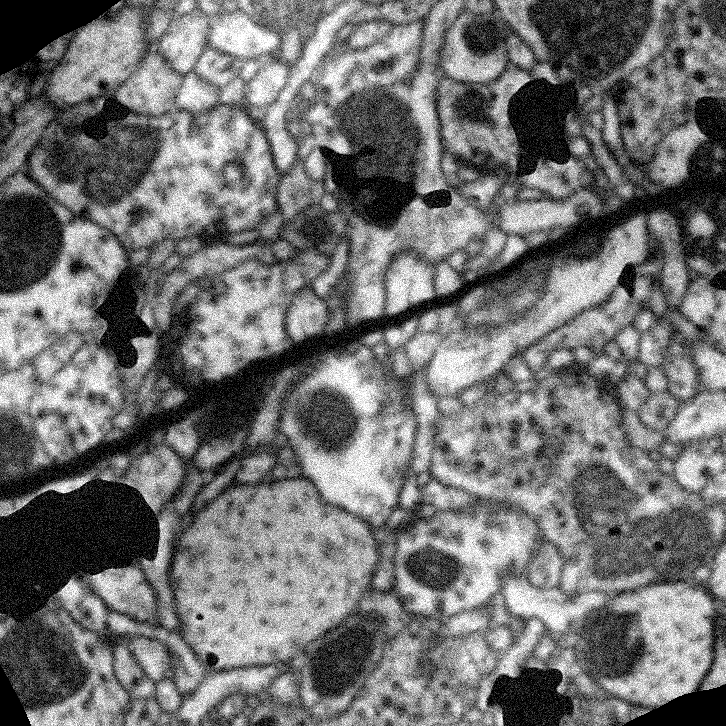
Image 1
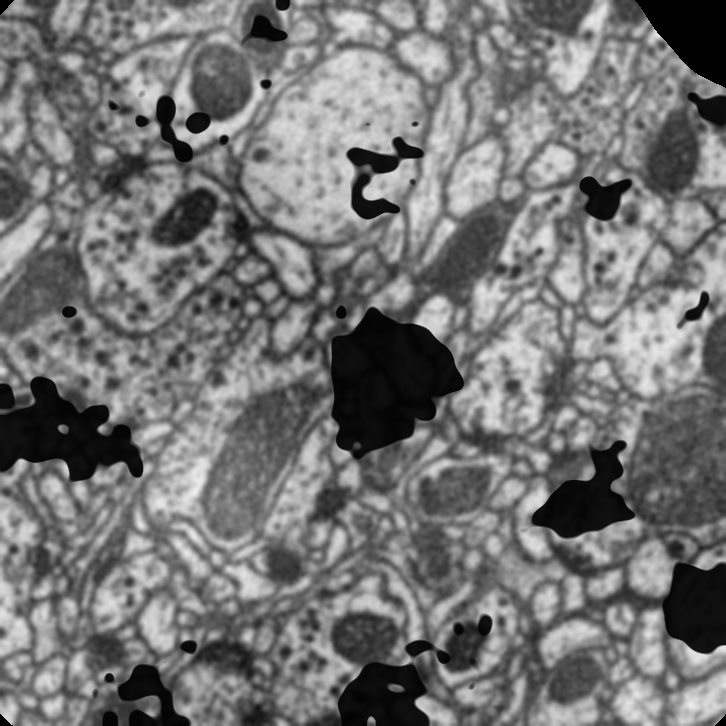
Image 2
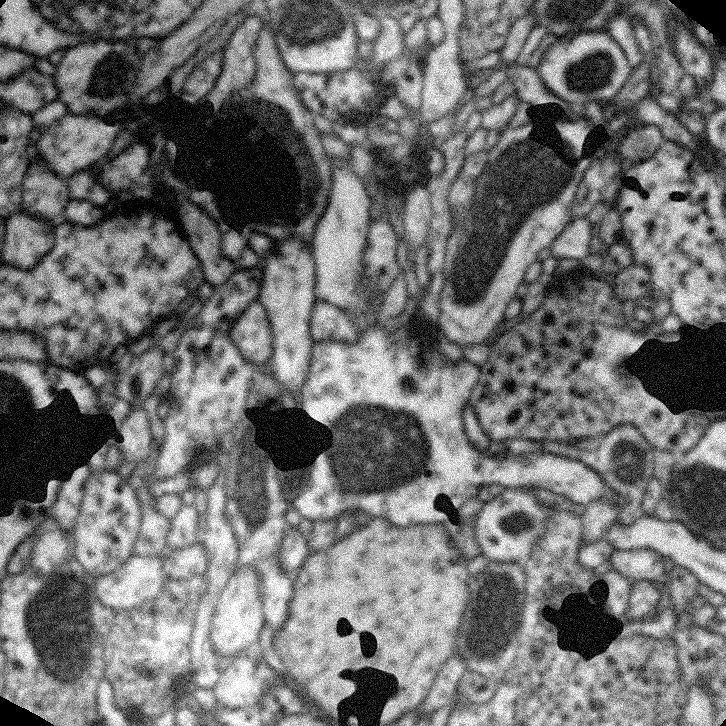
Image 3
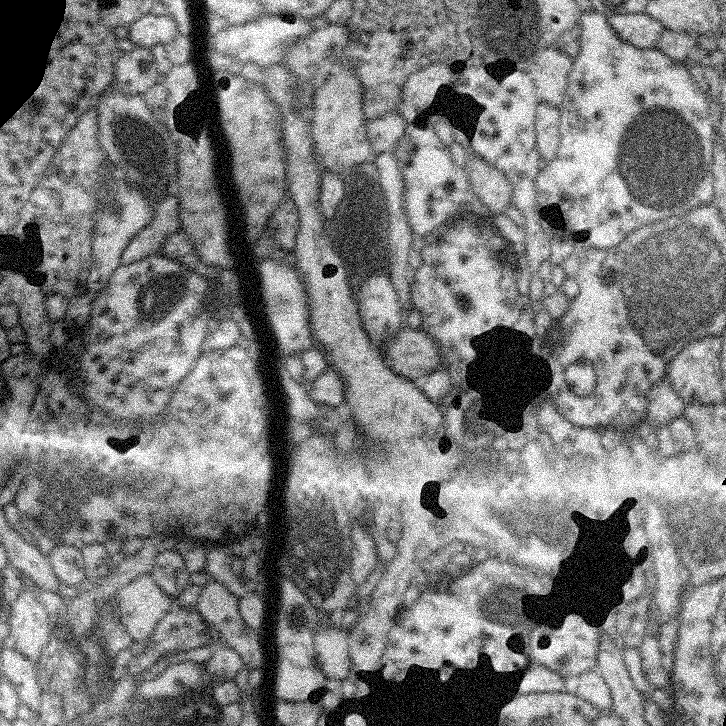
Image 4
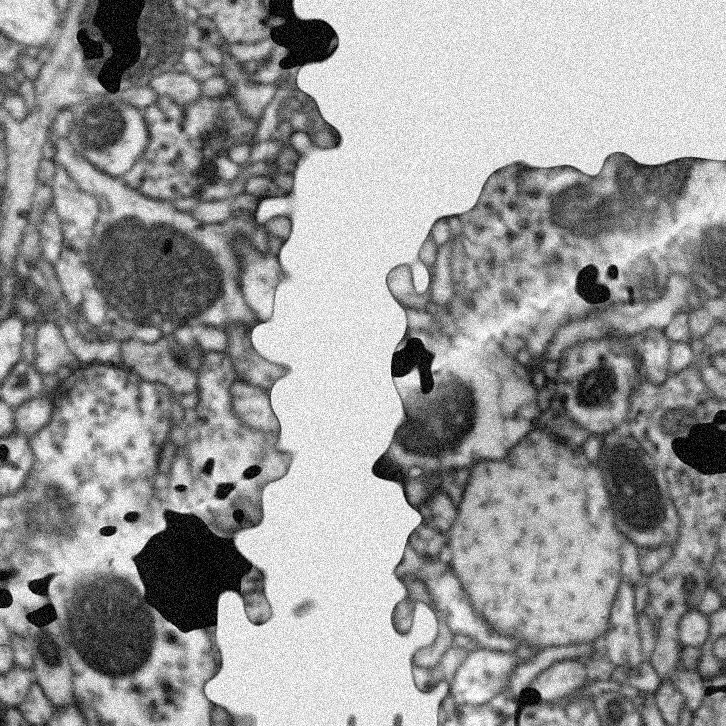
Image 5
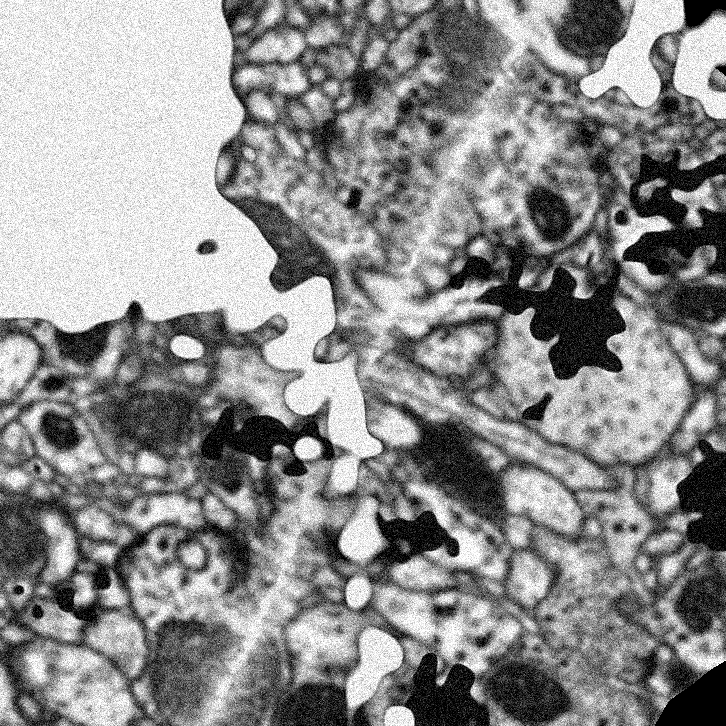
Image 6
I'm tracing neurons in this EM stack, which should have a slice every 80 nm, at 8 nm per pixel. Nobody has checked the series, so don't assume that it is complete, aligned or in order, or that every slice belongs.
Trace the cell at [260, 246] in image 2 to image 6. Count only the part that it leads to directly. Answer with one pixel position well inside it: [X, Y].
[466, 299]

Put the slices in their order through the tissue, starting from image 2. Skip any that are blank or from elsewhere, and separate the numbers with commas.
2, 6, 4, 1, 5, 3

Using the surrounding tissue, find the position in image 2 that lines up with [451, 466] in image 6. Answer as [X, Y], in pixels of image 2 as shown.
[464, 264]

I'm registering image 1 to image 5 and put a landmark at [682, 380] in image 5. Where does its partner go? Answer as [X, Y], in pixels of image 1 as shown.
[469, 649]

